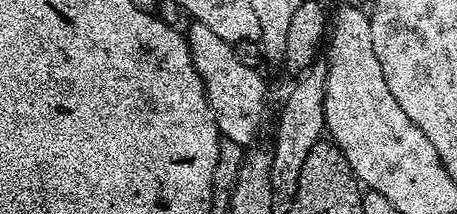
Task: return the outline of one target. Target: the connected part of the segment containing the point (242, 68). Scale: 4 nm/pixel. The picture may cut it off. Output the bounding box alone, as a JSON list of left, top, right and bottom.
[187,20,269,147]

